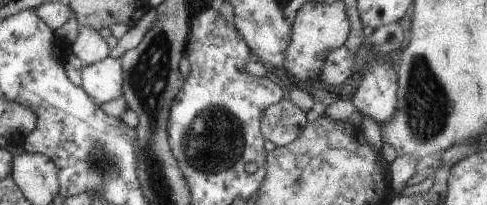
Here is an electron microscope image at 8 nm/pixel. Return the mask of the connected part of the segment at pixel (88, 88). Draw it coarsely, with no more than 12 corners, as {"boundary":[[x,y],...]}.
{"boundary":[[104,57],[80,72],[94,103],[123,95],[119,58]]}

